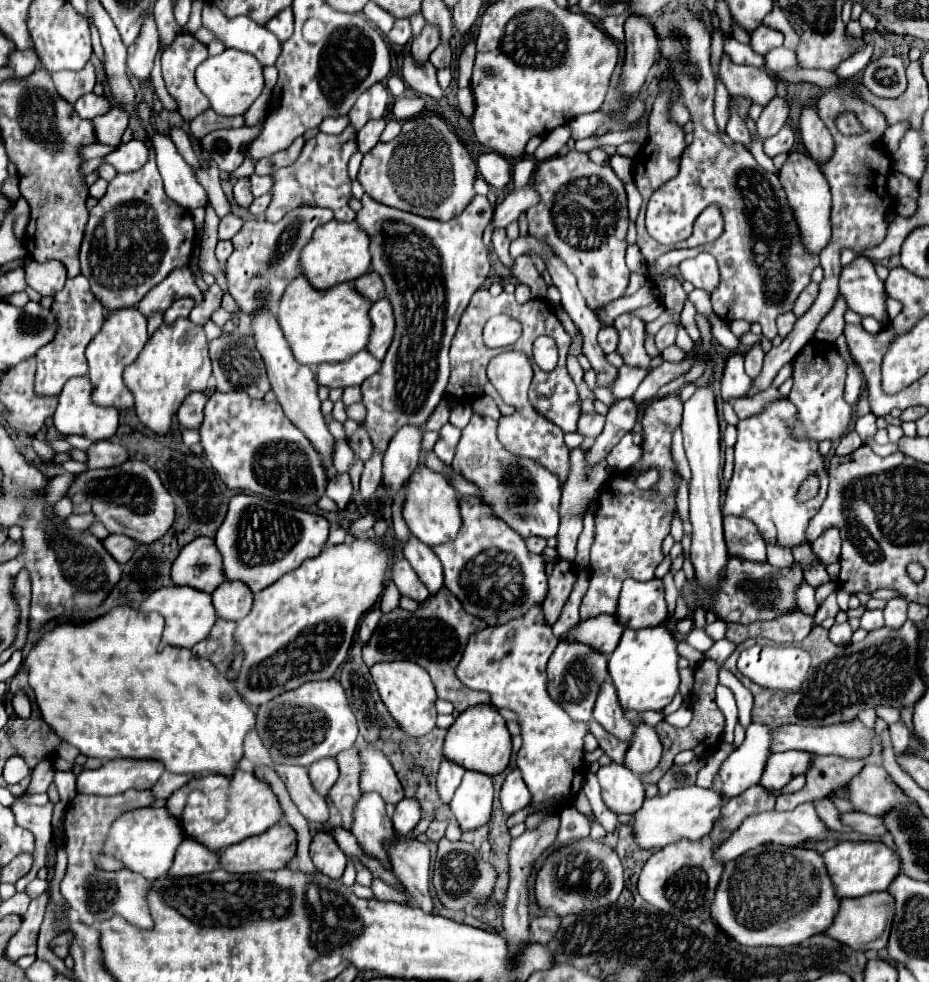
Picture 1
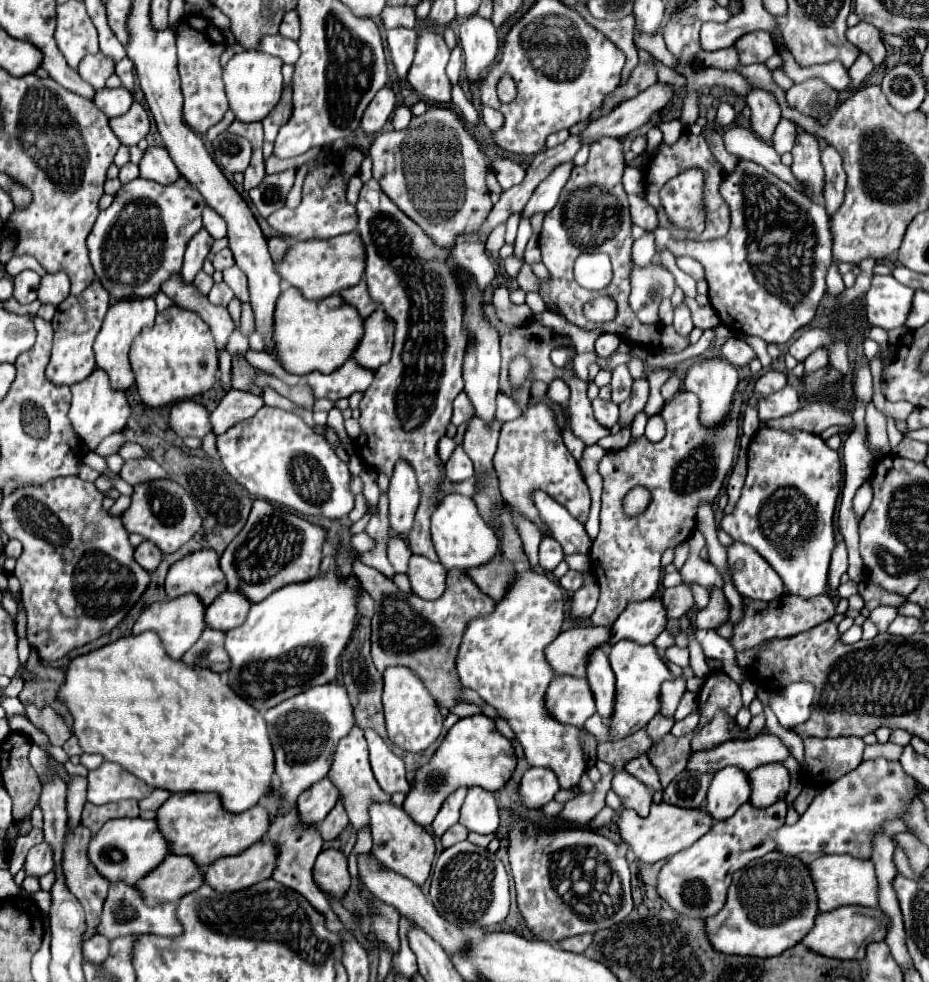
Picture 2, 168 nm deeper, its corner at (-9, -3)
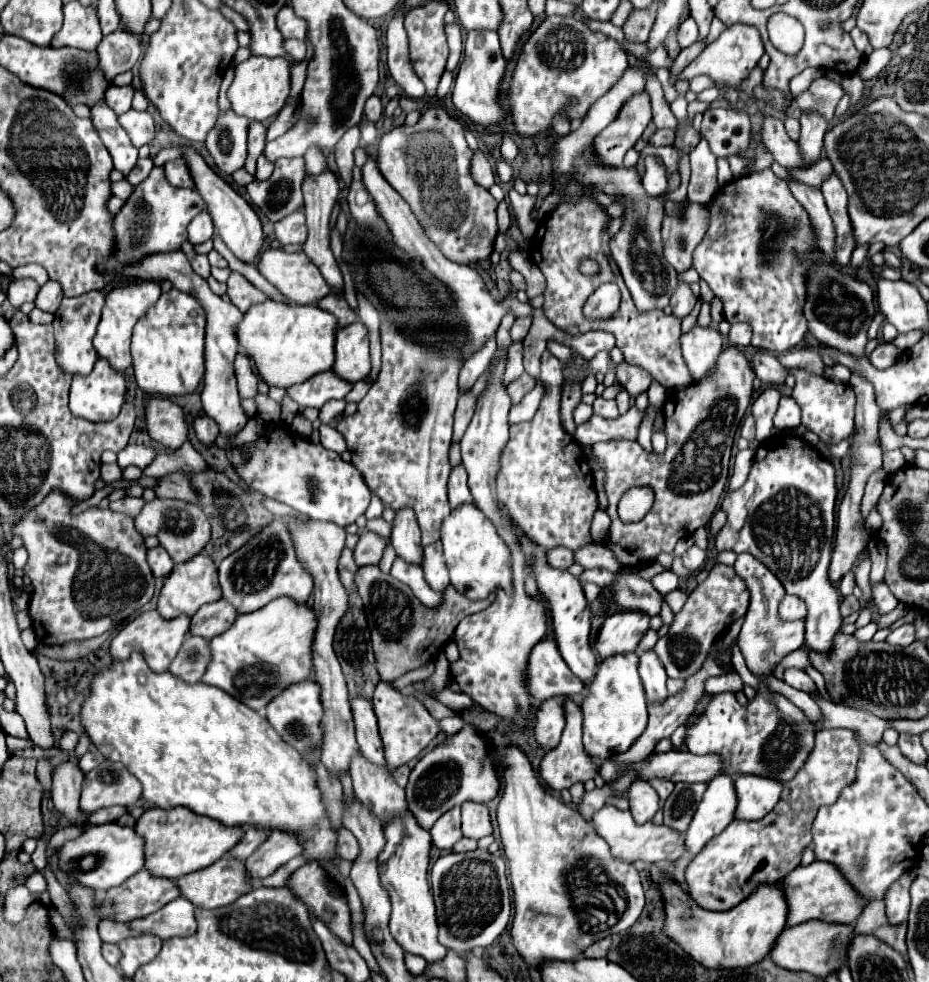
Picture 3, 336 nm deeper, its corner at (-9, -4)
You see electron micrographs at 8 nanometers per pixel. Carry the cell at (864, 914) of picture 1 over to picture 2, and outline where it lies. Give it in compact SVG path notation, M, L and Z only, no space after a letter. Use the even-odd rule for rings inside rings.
M844 906L832 912L820 912L818 922L802 940L804 946L816 948L824 956L834 956L840 960L862 960L866 956L866 946L870 942L882 942L890 928L890 918L880 908L864 908L864 906Z

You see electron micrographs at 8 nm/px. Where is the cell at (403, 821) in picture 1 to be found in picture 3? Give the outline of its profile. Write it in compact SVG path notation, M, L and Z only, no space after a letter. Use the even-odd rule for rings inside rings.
M464 725L456 735L446 737L416 763L406 785L406 801L408 809L418 817L418 823L430 829L452 807L464 801L488 803L498 795L498 789L498 773L482 735L474 725Z

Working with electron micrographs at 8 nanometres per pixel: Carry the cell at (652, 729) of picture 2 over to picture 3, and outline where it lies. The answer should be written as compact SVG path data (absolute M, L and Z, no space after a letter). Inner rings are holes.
M654 649L642 651L638 655L638 673L640 673L640 679L644 683L650 703L660 703L668 697L666 671L662 669L662 663L658 661L658 655L654 653Z

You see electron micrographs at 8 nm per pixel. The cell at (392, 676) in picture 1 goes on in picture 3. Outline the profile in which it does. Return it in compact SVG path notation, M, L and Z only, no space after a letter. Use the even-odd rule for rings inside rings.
M388 683L376 685L372 703L374 703L374 713L378 717L378 729L380 729L380 739L384 745L384 759L388 769L398 769L406 765L410 759L418 757L440 731L438 721L430 717L430 713L424 709L424 705L418 699L414 699L412 695L404 697Z

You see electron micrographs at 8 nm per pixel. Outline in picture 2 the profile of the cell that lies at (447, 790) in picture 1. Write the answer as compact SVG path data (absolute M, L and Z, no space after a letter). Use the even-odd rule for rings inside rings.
M458 788L456 792L452 792L452 794L446 798L442 810L438 812L436 820L431 824L435 836L441 837L442 834L444 834L444 830L448 830L452 824L458 822L458 812L460 812L460 806L462 806L462 802L464 802L466 790L468 790L468 788Z

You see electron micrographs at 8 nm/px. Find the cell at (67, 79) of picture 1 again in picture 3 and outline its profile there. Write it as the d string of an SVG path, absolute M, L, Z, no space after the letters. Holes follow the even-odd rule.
M116 29L114 33L102 37L98 45L98 59L106 77L114 79L116 75L130 71L142 55L140 37L128 29Z

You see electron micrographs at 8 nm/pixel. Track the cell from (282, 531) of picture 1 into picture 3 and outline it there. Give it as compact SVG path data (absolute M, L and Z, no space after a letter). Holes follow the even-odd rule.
M278 519L272 521L272 525L266 525L242 549L226 557L218 567L218 577L222 587L222 599L228 601L238 615L258 611L260 607L282 595L302 605L312 593L312 577L302 569L300 561L296 559L290 533L286 525Z

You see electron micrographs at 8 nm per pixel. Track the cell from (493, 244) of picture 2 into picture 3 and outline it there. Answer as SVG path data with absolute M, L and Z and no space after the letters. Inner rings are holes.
M500 201L498 203L498 227L500 227L500 233L506 233L508 225L510 225L510 211L508 211L508 203L506 201Z

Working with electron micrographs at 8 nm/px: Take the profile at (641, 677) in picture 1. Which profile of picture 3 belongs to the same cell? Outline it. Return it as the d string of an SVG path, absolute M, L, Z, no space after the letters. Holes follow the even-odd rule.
M622 653L598 665L594 681L582 701L584 713L584 751L594 759L610 759L612 753L624 753L644 733L648 723L648 705L638 677L638 655Z

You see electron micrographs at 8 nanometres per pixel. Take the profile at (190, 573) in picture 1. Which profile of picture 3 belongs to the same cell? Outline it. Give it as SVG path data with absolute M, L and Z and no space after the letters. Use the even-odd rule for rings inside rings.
M206 555L192 557L186 565L176 565L174 571L164 579L164 587L158 597L158 613L164 619L174 619L178 615L194 615L202 605L214 603L220 599L220 589L218 589L218 571L214 561Z

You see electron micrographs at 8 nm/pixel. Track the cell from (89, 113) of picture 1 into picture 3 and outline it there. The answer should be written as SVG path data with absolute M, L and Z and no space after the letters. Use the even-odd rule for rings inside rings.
M110 85L110 89L106 91L106 105L116 113L122 115L130 109L132 105L132 97L134 97L134 87L132 85Z

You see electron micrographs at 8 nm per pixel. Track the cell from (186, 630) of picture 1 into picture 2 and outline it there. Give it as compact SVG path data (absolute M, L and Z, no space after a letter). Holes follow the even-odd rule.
M184 594L184 596L172 598L172 600L160 600L160 602L154 602L150 608L146 608L140 614L140 618L136 620L136 624L132 628L132 634L140 634L140 632L146 632L146 630L156 630L160 640L166 646L166 652L172 658L182 658L200 640L202 632L206 630L204 612L206 612L206 606L200 600L200 596L196 596L196 594Z

